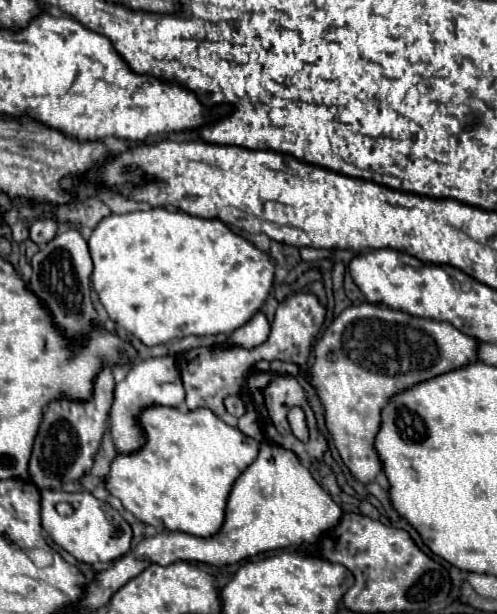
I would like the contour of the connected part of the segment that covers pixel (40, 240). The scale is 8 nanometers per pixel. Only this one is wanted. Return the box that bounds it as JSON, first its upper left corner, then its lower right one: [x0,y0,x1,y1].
[29,219,57,245]

